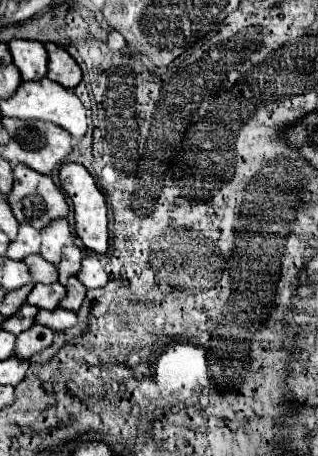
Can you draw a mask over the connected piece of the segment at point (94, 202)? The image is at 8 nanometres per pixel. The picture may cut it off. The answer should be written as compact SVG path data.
M65 162L59 168L59 182L61 182L61 188L69 194L71 202L73 202L73 210L75 210L75 234L81 238L85 248L89 248L91 252L97 252L97 254L105 254L107 252L107 242L109 242L107 204L105 204L105 196L97 188L93 176L87 172L85 166L81 166L77 162Z

